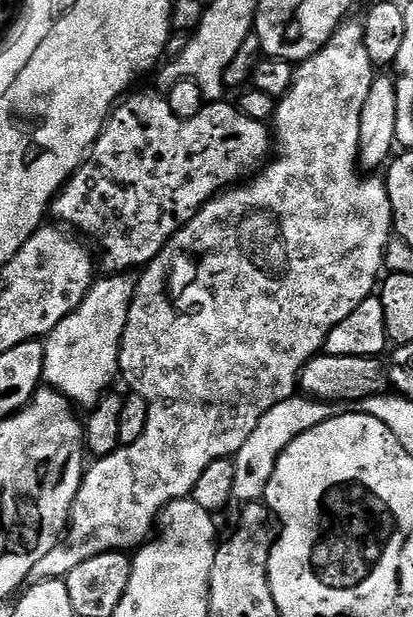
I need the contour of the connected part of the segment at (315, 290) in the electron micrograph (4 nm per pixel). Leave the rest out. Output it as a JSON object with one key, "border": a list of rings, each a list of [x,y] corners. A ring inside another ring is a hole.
{"border":[[[352,21],[342,23],[331,37],[331,41],[327,41],[327,45],[318,55],[306,59],[294,70],[293,86],[281,96],[276,104],[276,111],[271,120],[271,131],[275,136],[275,158],[272,162],[252,179],[230,187],[228,191],[221,192],[220,195],[203,204],[195,218],[182,227],[166,243],[164,249],[140,272],[137,292],[131,301],[131,309],[127,313],[127,325],[121,338],[119,375],[122,380],[125,378],[129,382],[128,390],[134,395],[143,397],[147,405],[147,425],[143,429],[143,437],[139,437],[139,441],[135,441],[130,447],[118,446],[117,450],[111,452],[110,455],[100,456],[94,462],[97,464],[90,471],[88,468],[82,474],[79,493],[75,497],[69,514],[69,526],[65,528],[64,536],[61,542],[55,545],[55,549],[51,549],[51,553],[45,554],[35,564],[35,569],[31,569],[28,577],[30,584],[42,583],[48,579],[64,579],[71,573],[71,569],[83,565],[83,561],[87,561],[90,557],[99,557],[99,553],[108,551],[129,553],[142,546],[150,538],[155,527],[155,520],[161,512],[177,499],[190,498],[199,477],[213,461],[237,455],[239,449],[243,449],[247,437],[251,437],[259,417],[263,417],[267,409],[275,409],[275,405],[279,405],[284,399],[294,398],[299,387],[301,370],[310,363],[314,355],[324,348],[325,338],[329,336],[331,329],[335,329],[339,321],[347,321],[347,317],[351,317],[351,313],[355,313],[355,309],[359,309],[359,305],[363,305],[363,301],[374,294],[379,283],[379,276],[385,266],[385,251],[394,234],[391,197],[388,189],[385,188],[385,179],[366,177],[359,170],[357,161],[359,116],[363,110],[363,101],[371,89],[374,74],[375,68],[364,45],[362,24],[357,21],[356,23]]]}

